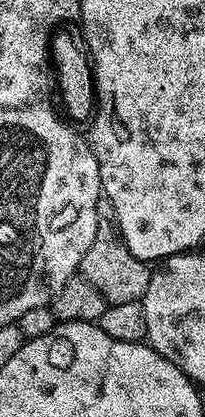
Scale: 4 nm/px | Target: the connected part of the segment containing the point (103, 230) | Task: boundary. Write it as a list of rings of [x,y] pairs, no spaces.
[[[104,196],[98,199],[96,216],[98,217],[96,236],[92,240],[92,248],[84,252],[84,260],[80,267],[81,277],[86,278],[88,284],[92,284],[92,288],[96,288],[96,292],[100,292],[100,296],[104,296],[104,300],[109,305],[128,304],[141,300],[148,288],[151,267],[136,256],[132,256],[132,252],[128,252],[126,242],[119,234],[114,221],[112,204]]]

